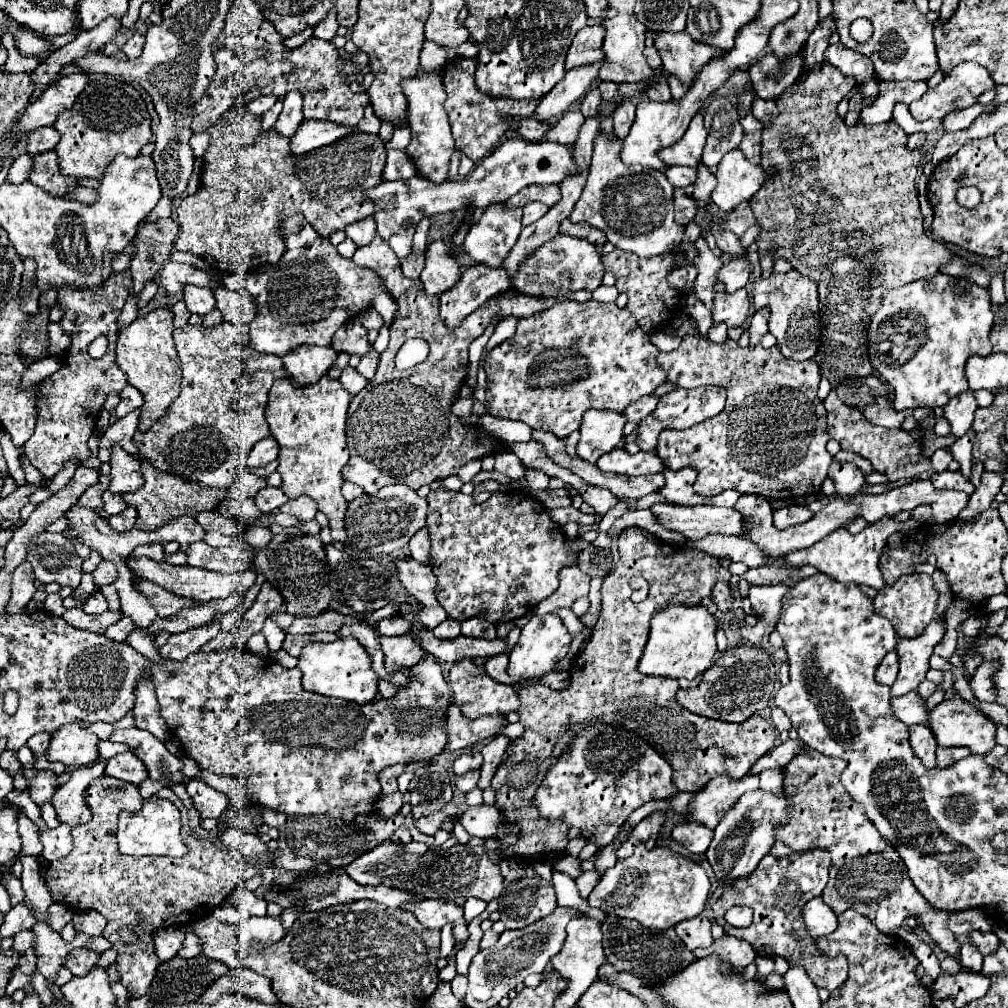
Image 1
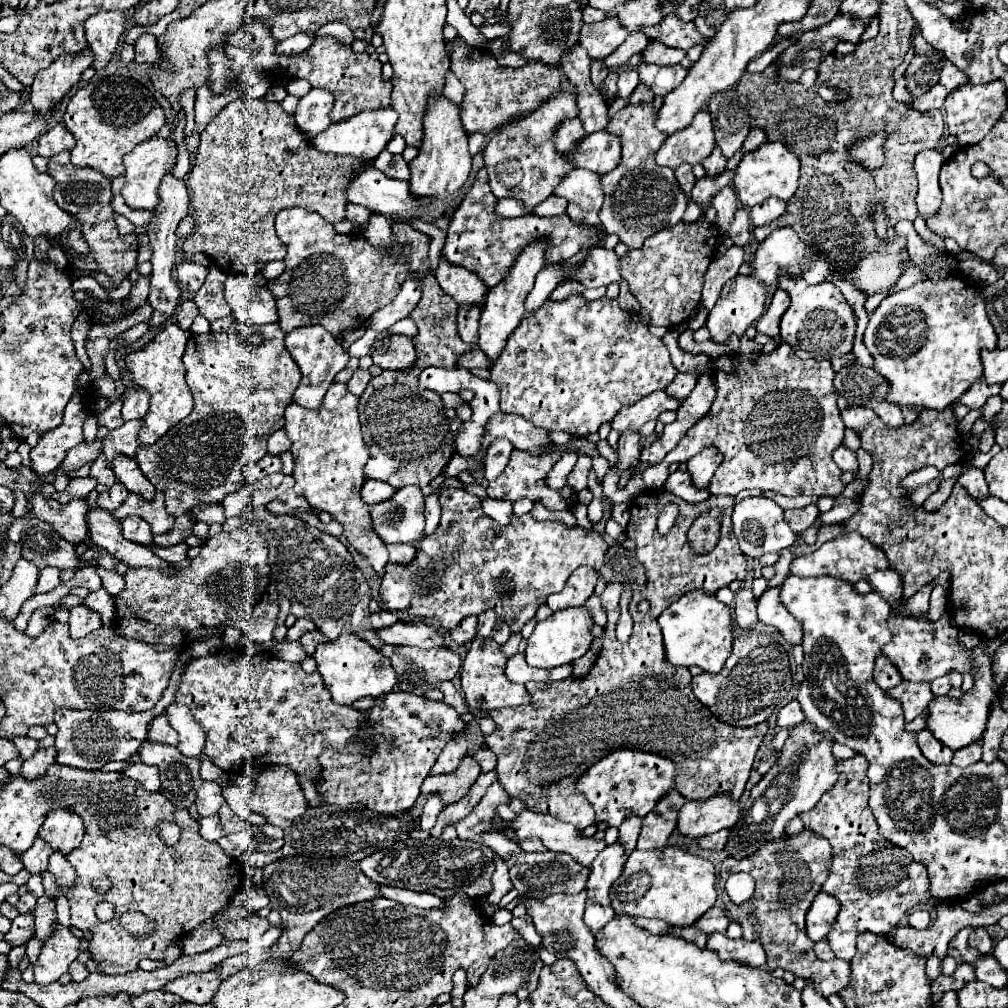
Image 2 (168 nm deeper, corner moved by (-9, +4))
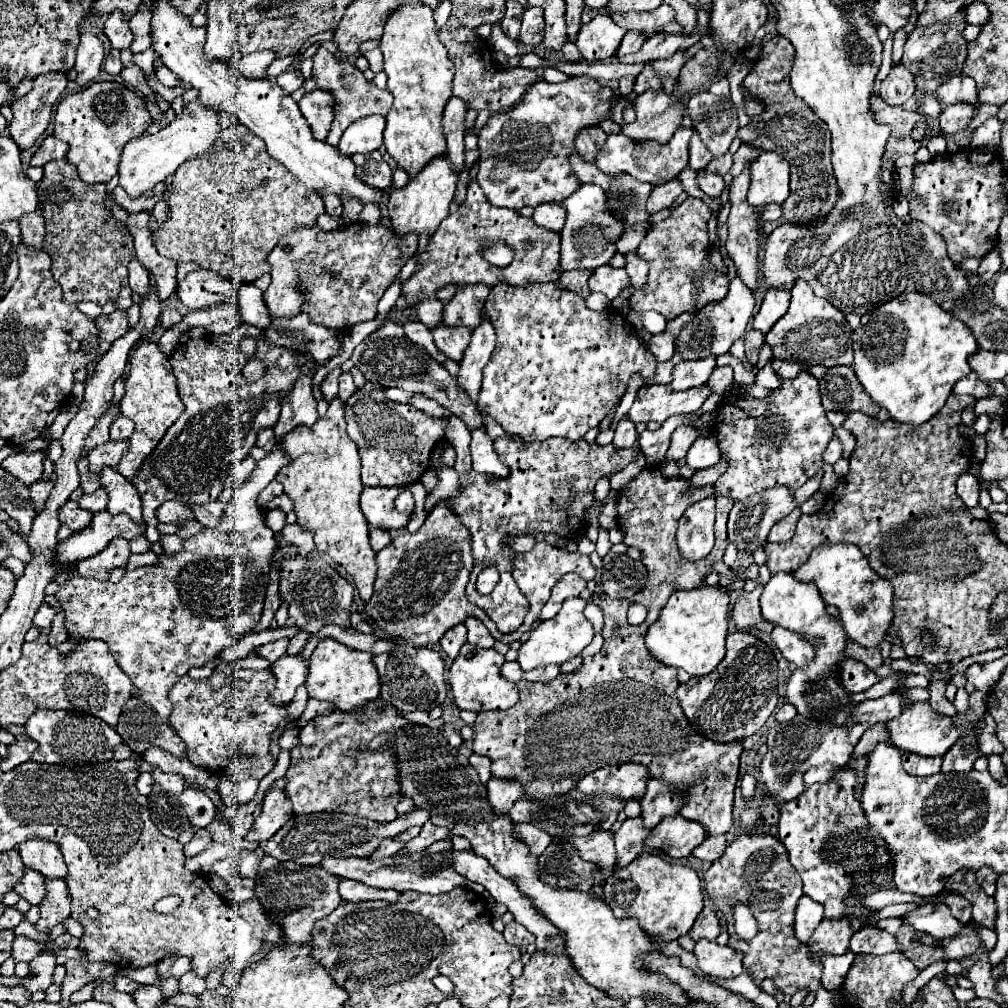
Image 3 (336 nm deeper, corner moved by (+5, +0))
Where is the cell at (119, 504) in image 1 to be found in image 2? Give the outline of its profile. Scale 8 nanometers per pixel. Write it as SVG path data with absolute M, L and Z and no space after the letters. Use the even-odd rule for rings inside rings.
M116 483L116 485L112 485L112 489L108 489L108 493L102 493L98 497L98 507L106 509L106 511L114 511L124 503L126 497L128 497L128 491L124 489L124 485Z

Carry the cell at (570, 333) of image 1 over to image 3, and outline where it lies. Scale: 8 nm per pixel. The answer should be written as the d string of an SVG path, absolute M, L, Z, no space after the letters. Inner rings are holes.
M530 283L530 285L522 285L522 287L512 287L512 285L496 285L492 287L484 309L490 317L490 321L494 323L496 329L496 349L492 351L492 357L488 361L488 365L484 367L484 381L482 381L482 389L480 389L480 397L478 397L478 409L486 415L490 415L506 433L516 433L520 435L524 441L544 441L548 437L566 437L572 441L578 441L584 437L584 433L592 427L598 427L602 419L606 419L610 413L614 413L620 405L622 395L628 389L628 383L632 379L632 375L640 375L644 385L648 385L648 381L656 375L656 357L650 353L650 349L646 349L638 337L638 331L626 321L626 317L616 309L604 309L604 311L592 311L586 307L584 299L568 289L558 289L554 283Z

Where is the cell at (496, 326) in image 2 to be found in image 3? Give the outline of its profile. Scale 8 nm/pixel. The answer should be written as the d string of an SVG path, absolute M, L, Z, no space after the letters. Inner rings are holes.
M482 319L480 325L472 331L472 341L464 351L464 357L460 361L460 373L458 373L458 385L472 397L472 401L478 401L482 369L488 363L494 345L496 345L494 325L492 321Z

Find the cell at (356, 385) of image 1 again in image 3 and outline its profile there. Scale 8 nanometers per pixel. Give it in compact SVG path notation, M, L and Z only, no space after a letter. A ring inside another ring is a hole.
M342 373L342 375L340 375L338 399L340 399L340 401L346 401L354 391L356 391L356 385L354 385L354 381L352 381L352 373Z

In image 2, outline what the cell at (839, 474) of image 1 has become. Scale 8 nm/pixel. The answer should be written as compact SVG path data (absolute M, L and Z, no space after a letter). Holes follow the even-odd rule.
M840 445L840 447L834 451L832 459L834 459L834 463L836 463L842 471L852 471L852 473L854 473L854 471L858 469L856 453L854 453L854 451L850 451L850 449L846 449L844 445Z

